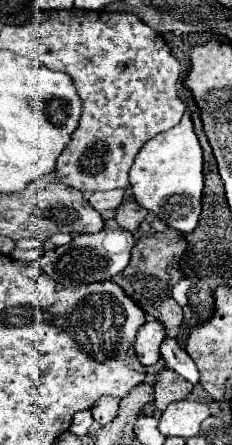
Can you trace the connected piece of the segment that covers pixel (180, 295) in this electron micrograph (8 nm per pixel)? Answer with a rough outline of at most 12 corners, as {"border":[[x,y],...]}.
{"border":[[183,277],[173,287],[173,299],[187,305],[187,291],[191,281]]}

